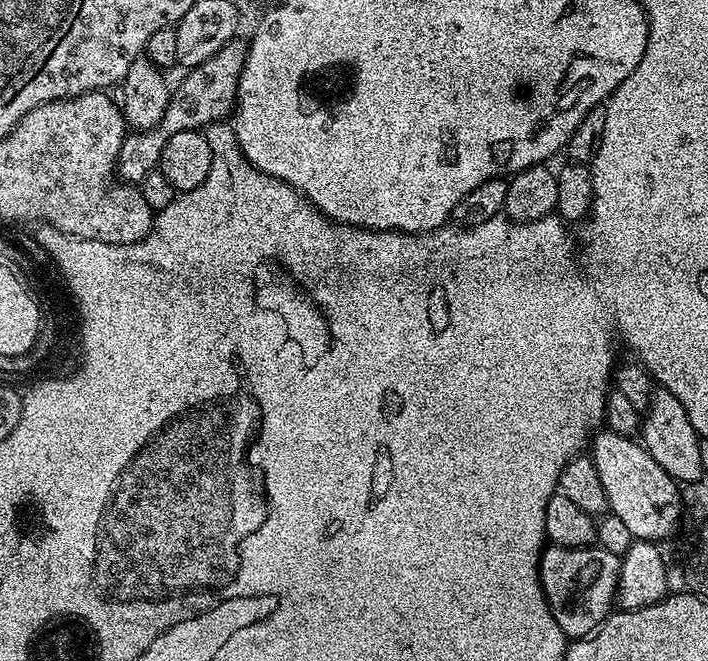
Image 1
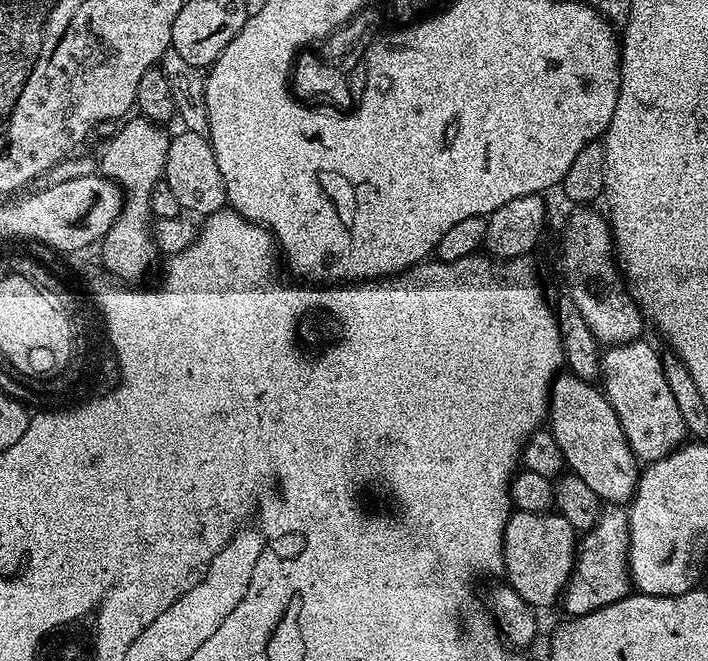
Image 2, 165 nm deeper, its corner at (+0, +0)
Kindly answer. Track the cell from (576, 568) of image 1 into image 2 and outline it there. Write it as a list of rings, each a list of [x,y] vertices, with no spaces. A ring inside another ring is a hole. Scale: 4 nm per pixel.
[[[513,511],[504,531],[503,575],[508,575],[507,587],[515,590],[530,607],[543,610],[561,599],[572,576],[578,551],[578,533],[566,518],[555,511]]]

